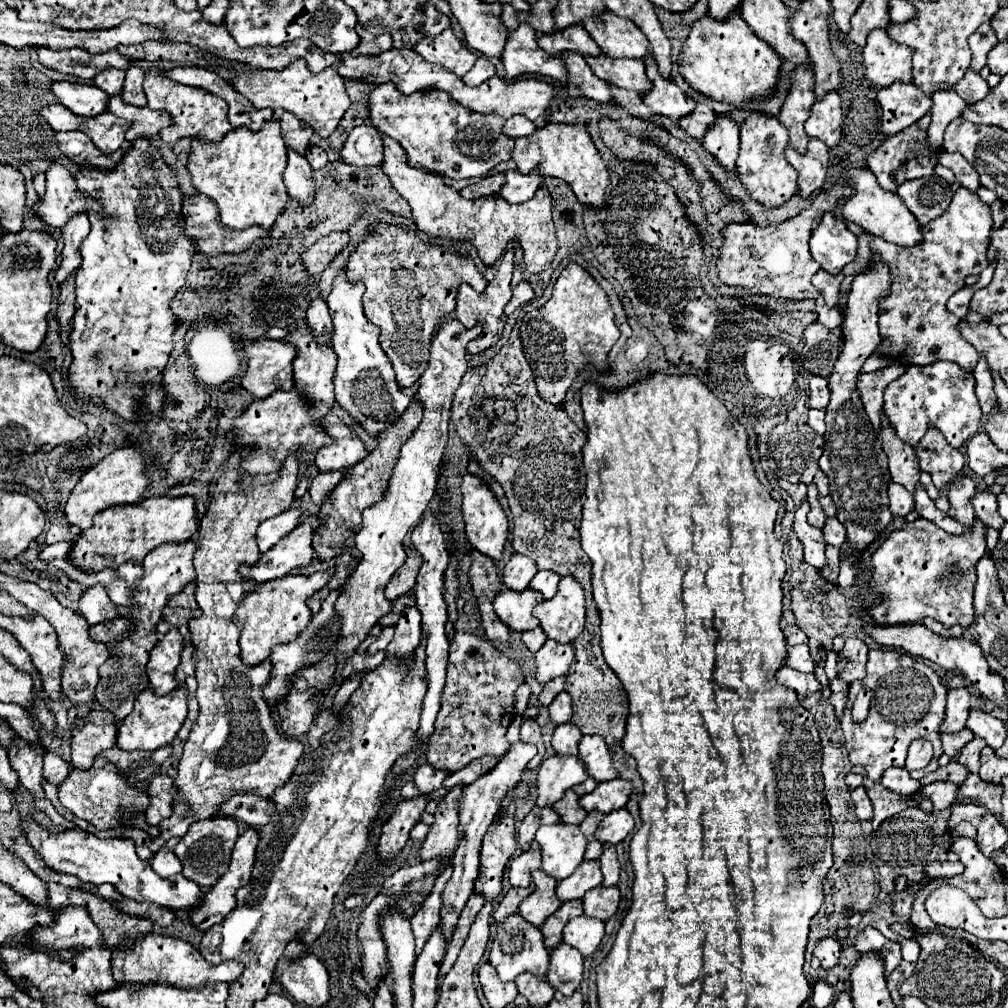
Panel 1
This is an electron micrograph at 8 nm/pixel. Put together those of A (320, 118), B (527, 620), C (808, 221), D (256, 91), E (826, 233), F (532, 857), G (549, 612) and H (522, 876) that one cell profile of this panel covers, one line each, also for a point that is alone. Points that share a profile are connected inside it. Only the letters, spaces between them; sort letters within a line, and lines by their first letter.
A D
B
C
E
F H
G

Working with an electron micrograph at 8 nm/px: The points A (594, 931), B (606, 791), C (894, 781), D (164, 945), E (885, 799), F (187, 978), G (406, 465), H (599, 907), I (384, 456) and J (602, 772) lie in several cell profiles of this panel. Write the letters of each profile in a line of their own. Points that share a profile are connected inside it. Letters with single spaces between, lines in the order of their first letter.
A
B
C
D F
E
G
H
I
J

